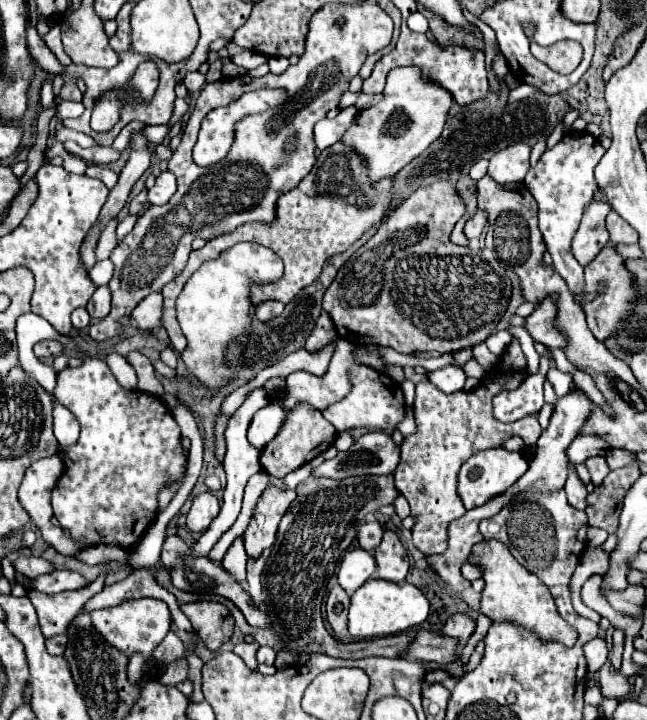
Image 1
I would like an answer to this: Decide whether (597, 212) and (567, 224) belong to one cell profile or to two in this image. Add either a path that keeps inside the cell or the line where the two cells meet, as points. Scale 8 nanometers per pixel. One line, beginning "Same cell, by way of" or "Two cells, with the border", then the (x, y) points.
Two cells, with the border (584, 267), (581, 266), (581, 263), (572, 253), (572, 241), (577, 233), (586, 207), (594, 200)

